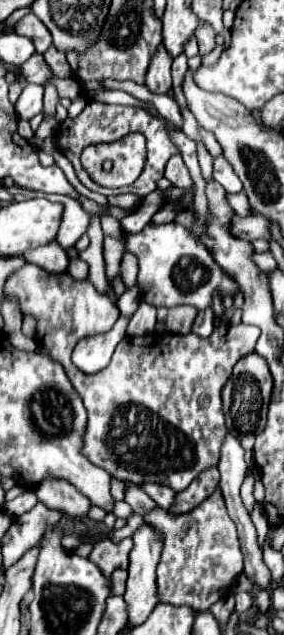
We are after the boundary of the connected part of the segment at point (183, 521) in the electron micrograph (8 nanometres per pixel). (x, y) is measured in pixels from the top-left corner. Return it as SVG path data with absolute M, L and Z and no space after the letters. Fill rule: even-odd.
M219 488L203 504L181 516L155 508L143 518L147 524L153 524L163 532L165 544L157 566L157 584L163 602L173 606L191 606L193 610L209 610L211 604L231 592L235 578L243 572L243 554L235 524L227 516Z

